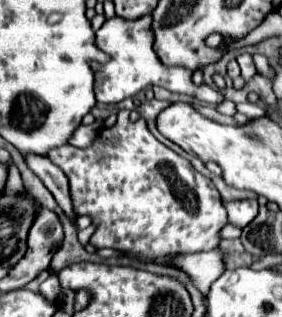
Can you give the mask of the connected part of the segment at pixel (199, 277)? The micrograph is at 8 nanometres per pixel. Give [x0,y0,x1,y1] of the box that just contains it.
[150,248,226,300]

